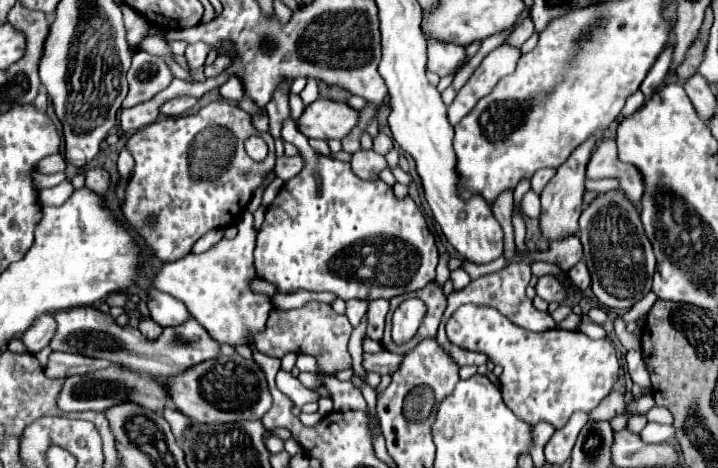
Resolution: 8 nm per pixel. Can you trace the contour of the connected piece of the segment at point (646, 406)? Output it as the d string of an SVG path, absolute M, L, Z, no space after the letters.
M631 394L631 400L629 407L626 411L627 415L645 415L653 406L655 401L652 395L642 395L639 398L635 398Z

